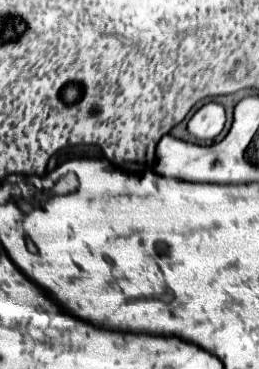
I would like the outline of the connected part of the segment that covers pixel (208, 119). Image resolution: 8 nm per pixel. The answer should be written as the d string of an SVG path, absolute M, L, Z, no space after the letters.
M211 101L195 111L195 115L187 123L187 131L199 141L213 141L223 131L223 125L225 109L219 103Z

